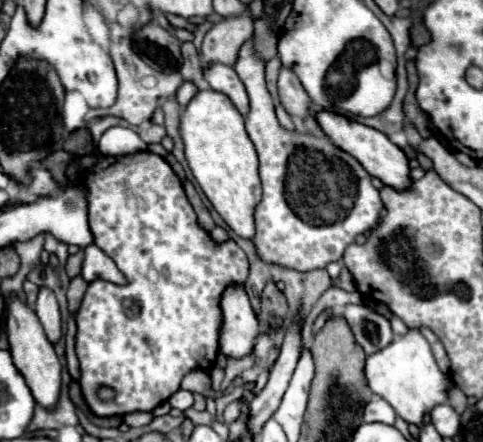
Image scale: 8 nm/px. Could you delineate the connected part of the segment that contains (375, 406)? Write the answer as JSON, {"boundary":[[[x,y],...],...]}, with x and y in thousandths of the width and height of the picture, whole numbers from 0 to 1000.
{"boundary":[[[770,896],[770,905],[754,923],[754,955],[816,959],[816,950],[820,950],[820,937],[816,937],[812,919],[799,905],[791,905],[783,896]]]}

